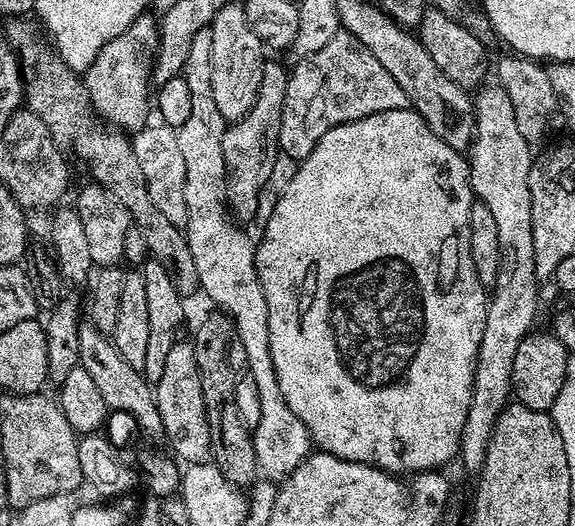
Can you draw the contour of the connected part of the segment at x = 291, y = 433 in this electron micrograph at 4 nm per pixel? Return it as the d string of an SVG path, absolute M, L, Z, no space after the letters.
M211 29L198 32L190 44L190 56L186 56L182 75L190 88L190 117L176 130L178 149L186 163L186 233L194 264L198 267L200 290L216 305L213 307L227 314L236 325L238 340L242 340L248 361L246 372L254 376L254 384L258 387L262 417L251 436L259 473L266 478L283 480L298 468L303 458L308 457L314 443L306 424L290 412L290 404L286 404L282 388L278 388L278 376L270 356L270 316L266 312L266 296L256 271L256 248L247 232L234 226L236 224L226 205L222 152L226 123L222 112L218 112L218 104L214 104L214 88L210 88L210 52L213 49Z

